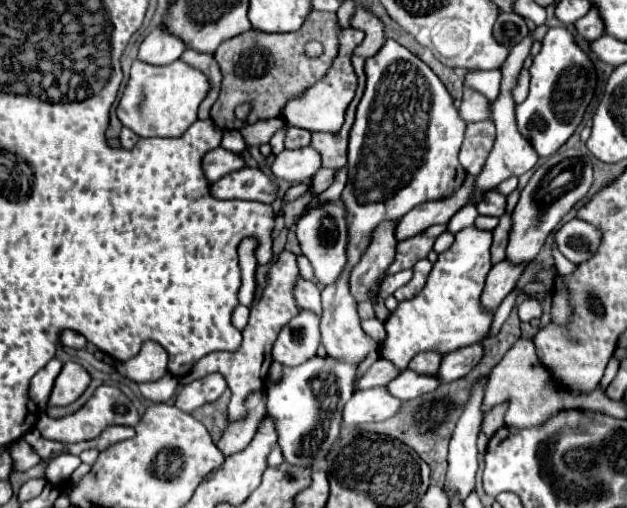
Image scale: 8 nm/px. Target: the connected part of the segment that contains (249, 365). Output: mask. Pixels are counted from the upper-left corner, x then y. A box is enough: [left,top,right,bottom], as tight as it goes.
[180,250,301,422]

